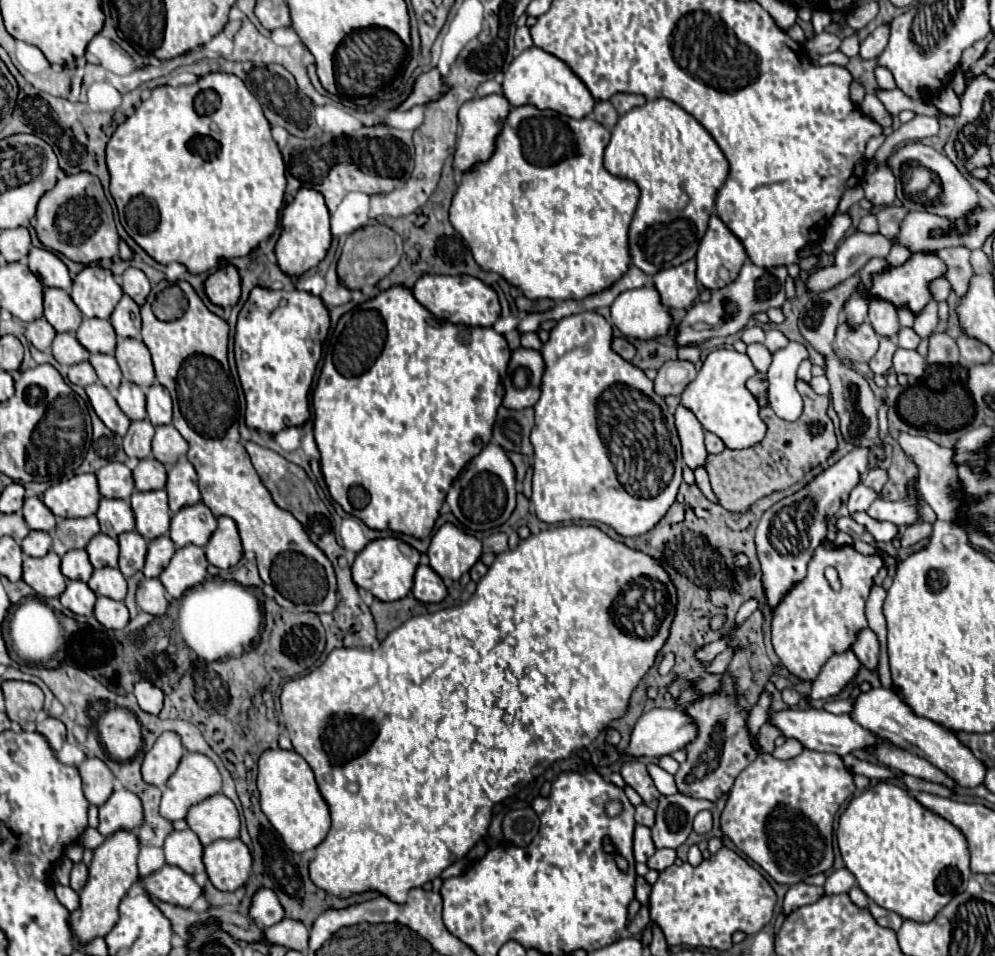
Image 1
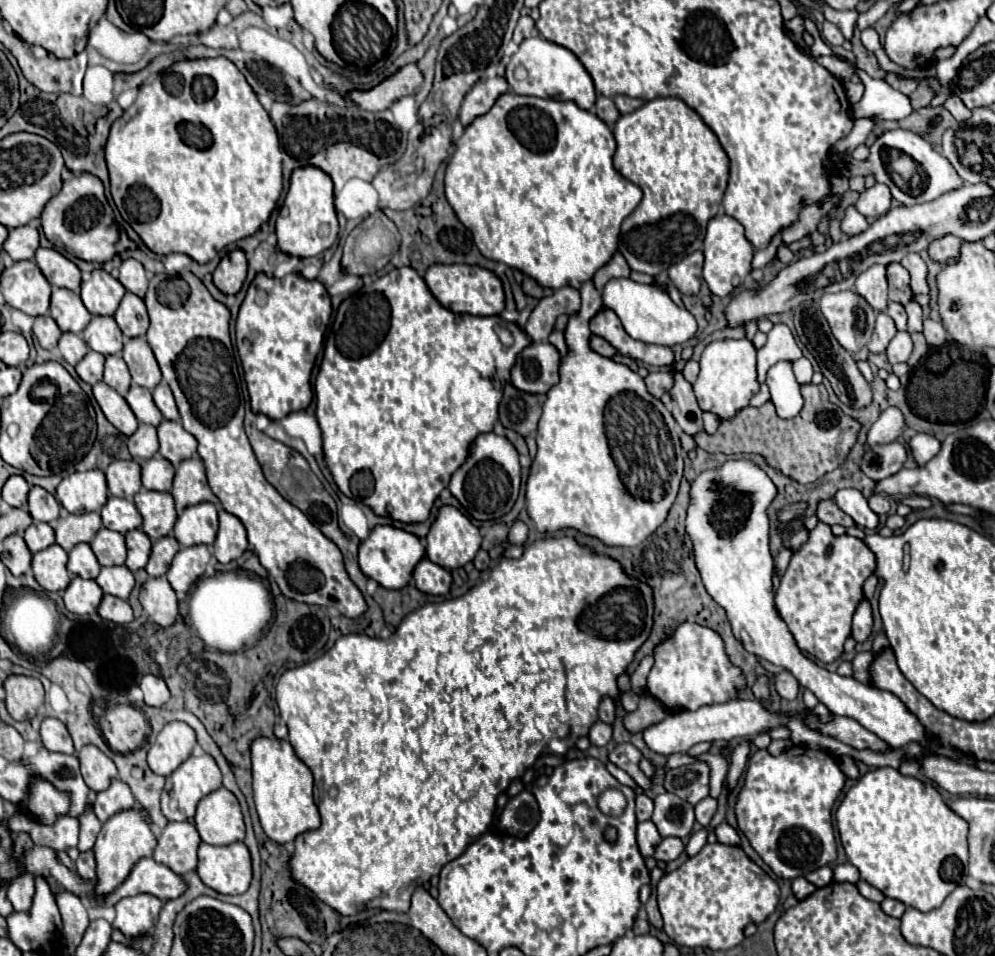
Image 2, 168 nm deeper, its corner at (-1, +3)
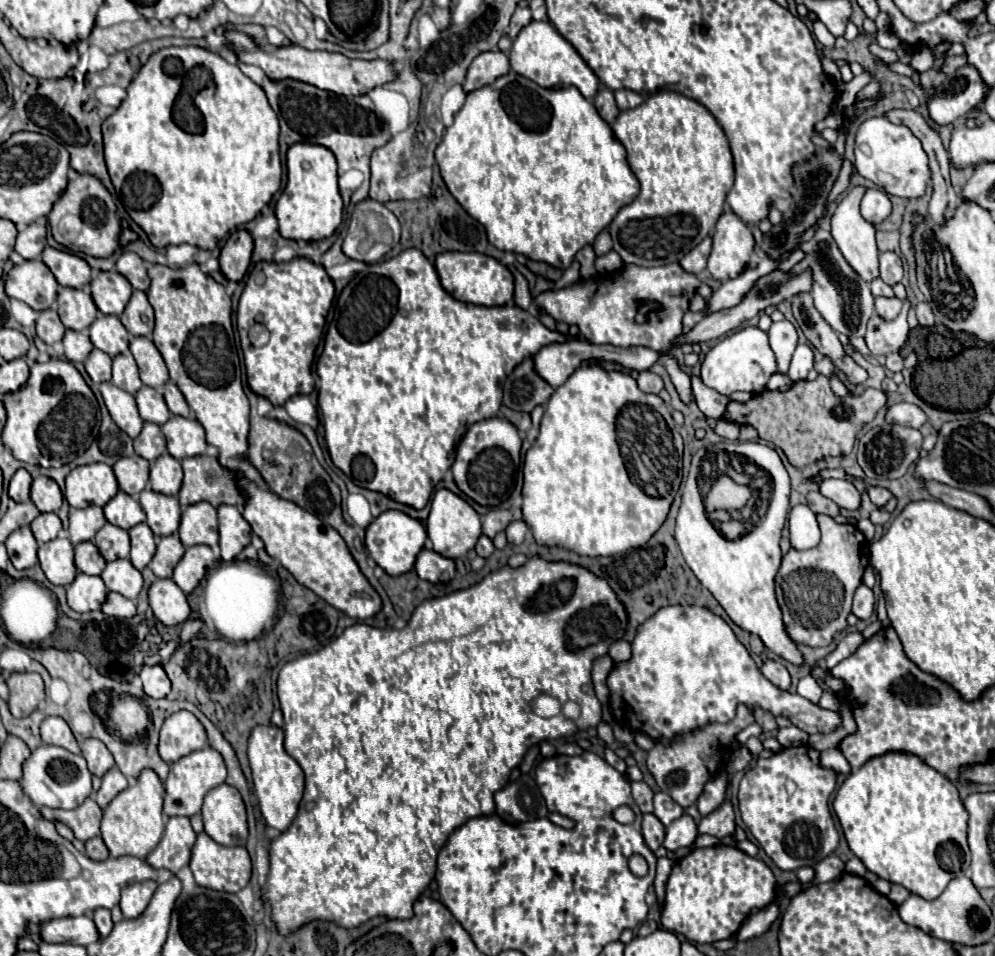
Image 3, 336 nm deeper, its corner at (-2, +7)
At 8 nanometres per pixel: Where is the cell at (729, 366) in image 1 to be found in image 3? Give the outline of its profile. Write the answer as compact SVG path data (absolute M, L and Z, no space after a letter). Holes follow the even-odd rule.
M746 326L726 338L722 338L702 362L702 382L716 388L720 394L730 396L736 390L762 392L768 378L776 372L776 356L770 348L768 334L756 326Z

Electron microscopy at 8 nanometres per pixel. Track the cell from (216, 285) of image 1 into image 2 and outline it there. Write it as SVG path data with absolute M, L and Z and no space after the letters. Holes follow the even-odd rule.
M233 250L223 260L213 272L213 284L223 292L223 294L237 294L245 282L247 274L247 260L241 250Z

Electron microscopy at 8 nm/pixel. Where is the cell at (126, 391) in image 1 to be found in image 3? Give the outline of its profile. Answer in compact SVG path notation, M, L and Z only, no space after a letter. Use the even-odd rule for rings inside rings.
M142 386L140 392L136 394L136 404L138 404L140 416L144 418L144 422L162 426L170 418L170 410L164 402L164 396L156 388Z

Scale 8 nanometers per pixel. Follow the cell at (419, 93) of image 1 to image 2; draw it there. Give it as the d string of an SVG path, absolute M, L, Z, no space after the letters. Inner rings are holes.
M407 64L397 74L383 80L379 86L375 86L373 90L351 92L349 100L363 110L379 112L379 110L391 108L399 98L413 96L421 84L423 84L423 72L419 70L419 66Z

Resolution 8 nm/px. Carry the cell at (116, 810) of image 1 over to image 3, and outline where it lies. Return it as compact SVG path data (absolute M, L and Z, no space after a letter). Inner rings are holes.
M114 766L114 768L110 768L110 770L102 776L102 786L100 786L100 790L96 792L96 798L94 798L94 800L100 804L100 808L106 808L108 802L110 802L116 794L120 794L126 786L128 786L126 776Z

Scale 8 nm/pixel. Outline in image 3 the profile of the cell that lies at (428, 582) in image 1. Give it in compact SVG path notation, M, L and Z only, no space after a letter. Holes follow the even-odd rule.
M424 548L416 558L416 572L422 580L438 584L444 580L452 580L456 566L454 566L452 558L440 556L438 552Z

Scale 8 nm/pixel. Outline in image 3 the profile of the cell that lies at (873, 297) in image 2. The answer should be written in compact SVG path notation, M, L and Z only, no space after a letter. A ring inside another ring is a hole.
M854 188L852 192L848 192L848 196L836 206L830 222L832 222L832 238L836 240L840 252L844 254L844 258L848 260L848 264L852 264L852 268L864 278L864 280L874 280L878 276L878 248L876 248L876 238L874 238L874 226L868 224L862 214L860 214L860 200L862 200L864 188Z

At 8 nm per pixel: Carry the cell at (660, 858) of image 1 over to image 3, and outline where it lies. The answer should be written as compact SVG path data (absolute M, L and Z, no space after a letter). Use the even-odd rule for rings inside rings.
M682 814L678 820L674 820L668 828L666 828L666 840L664 840L664 848L676 852L682 846L690 846L696 838L696 822L692 816Z

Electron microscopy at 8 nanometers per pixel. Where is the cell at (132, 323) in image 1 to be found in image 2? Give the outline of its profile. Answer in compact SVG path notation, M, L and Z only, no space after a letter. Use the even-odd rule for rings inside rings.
M125 292L121 304L115 312L115 322L119 324L119 328L125 336L129 336L129 338L143 336L149 328L149 318L147 318L143 300L131 292Z

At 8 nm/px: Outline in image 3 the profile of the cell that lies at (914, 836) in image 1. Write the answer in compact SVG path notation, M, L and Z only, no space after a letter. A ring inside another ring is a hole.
M886 752L866 760L856 772L844 780L834 798L834 812L842 824L850 850L864 862L864 866L880 878L902 884L910 892L934 900L946 884L962 872L962 864L970 863L970 849L966 842L968 812L960 800L958 788L910 752Z

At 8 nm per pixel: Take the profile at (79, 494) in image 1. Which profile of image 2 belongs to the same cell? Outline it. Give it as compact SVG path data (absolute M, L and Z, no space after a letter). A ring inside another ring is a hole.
M73 470L57 486L57 500L71 514L99 512L107 494L107 482L101 470Z

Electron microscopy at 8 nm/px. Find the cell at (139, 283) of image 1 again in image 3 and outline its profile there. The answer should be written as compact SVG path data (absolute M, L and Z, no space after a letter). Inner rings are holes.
M124 252L118 262L116 262L116 270L128 278L128 282L136 288L136 290L148 290L150 286L150 278L146 274L146 262L136 254L136 252Z

